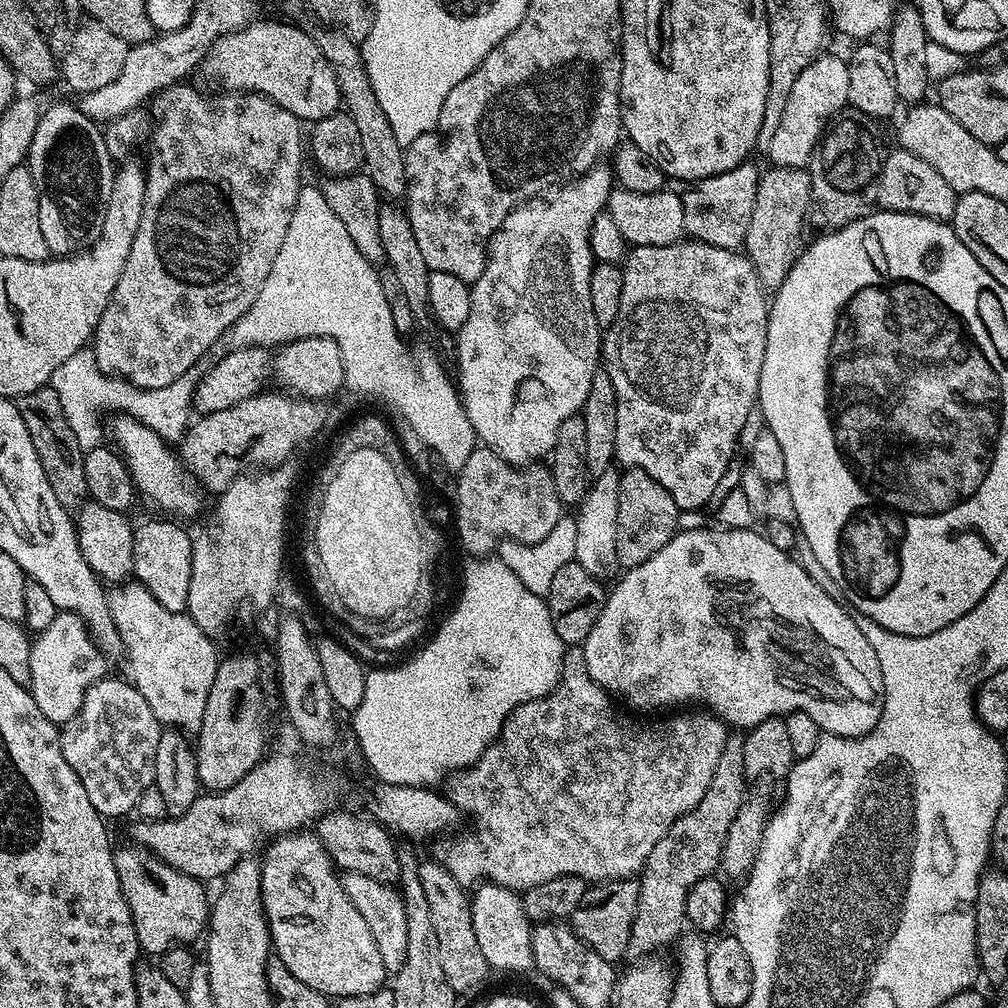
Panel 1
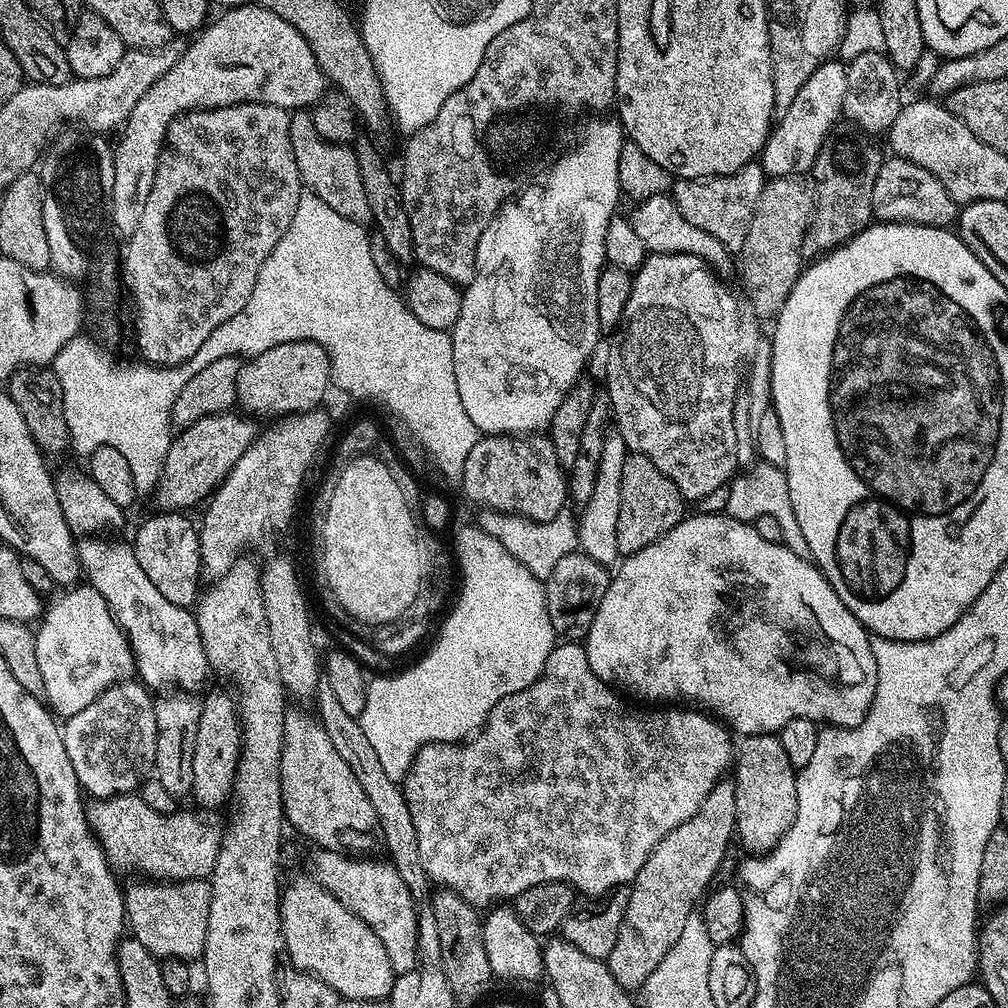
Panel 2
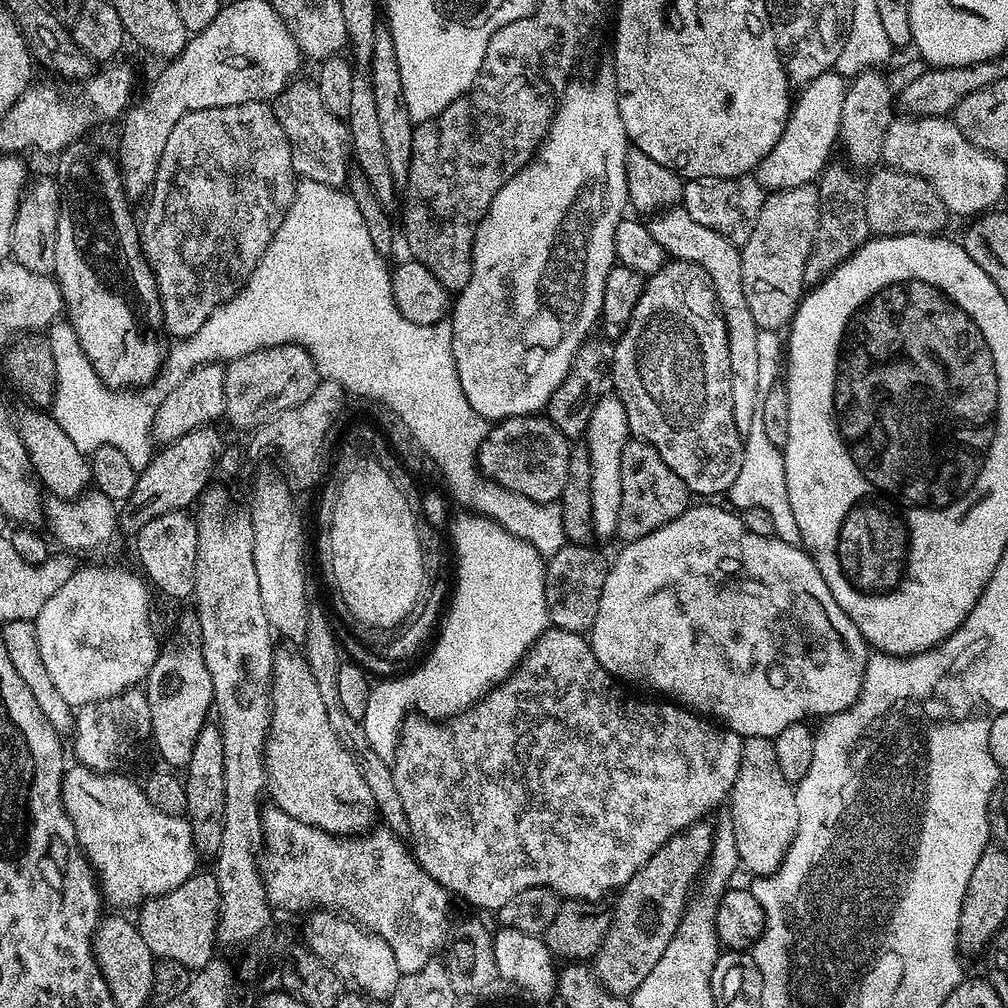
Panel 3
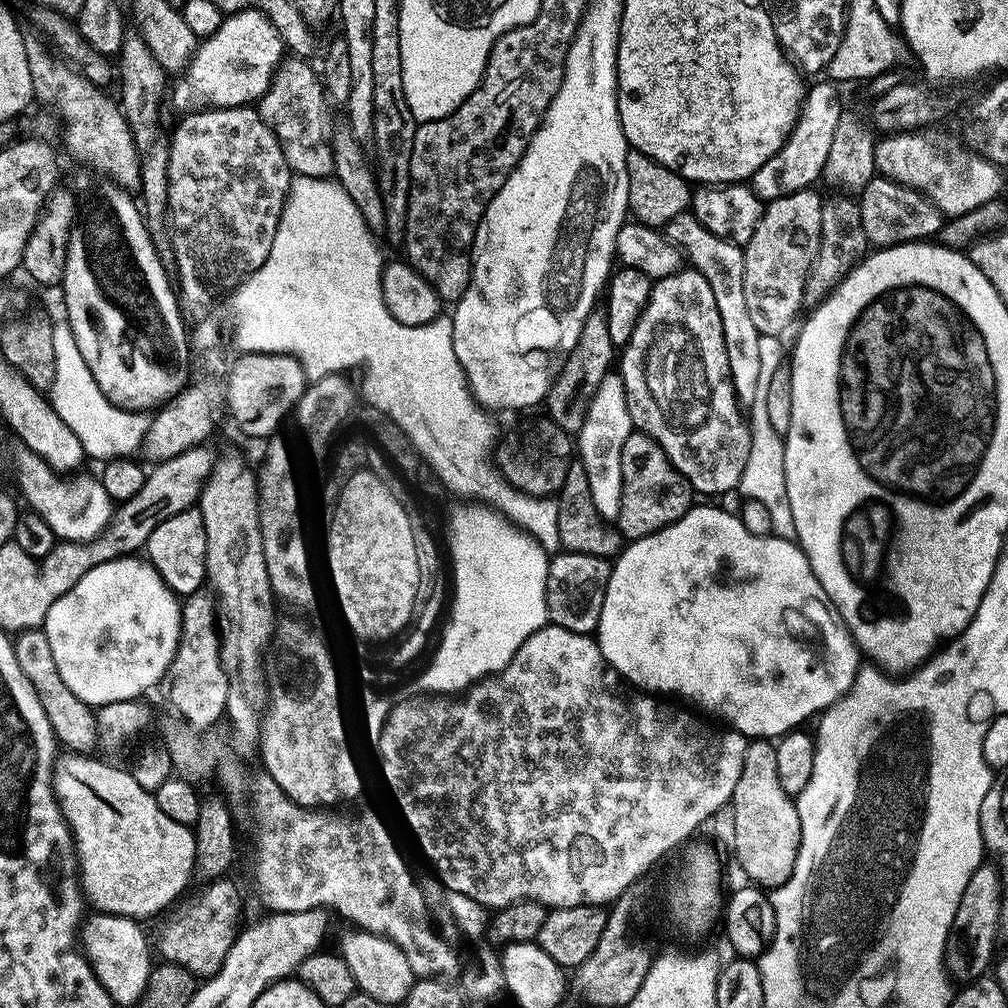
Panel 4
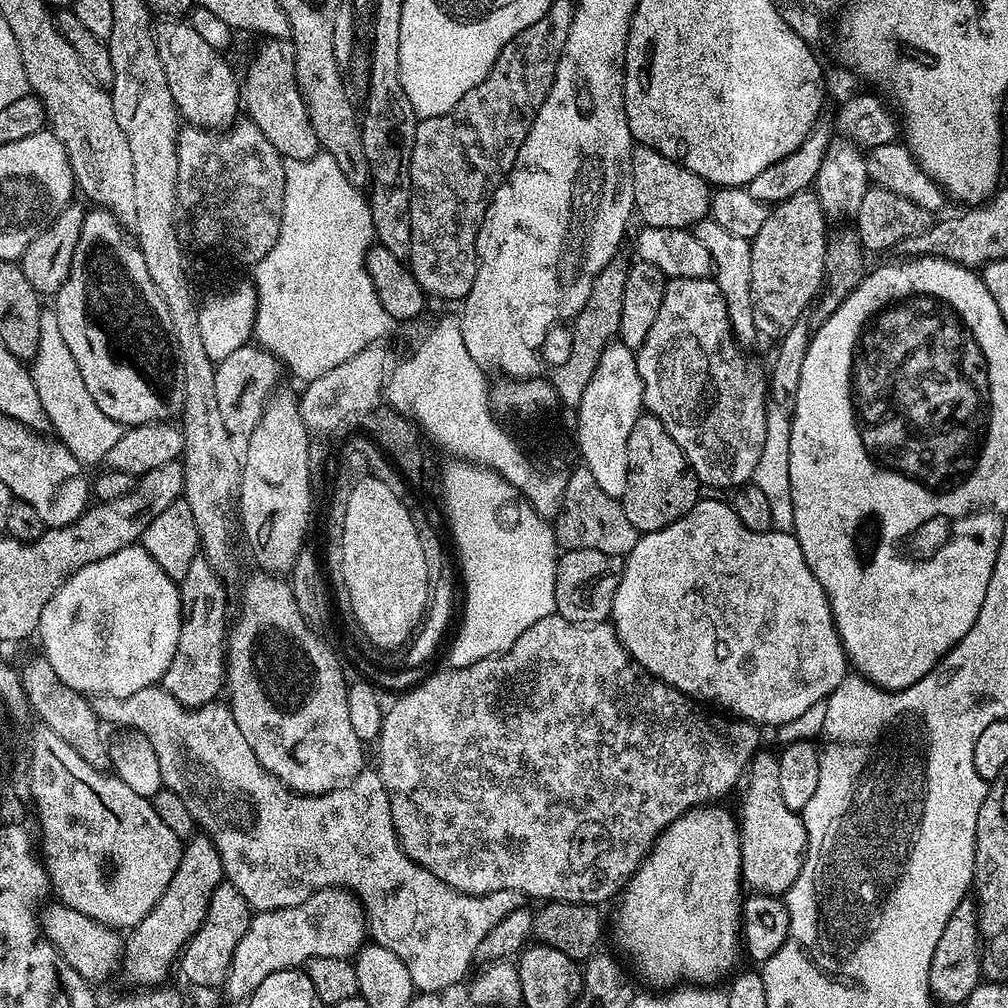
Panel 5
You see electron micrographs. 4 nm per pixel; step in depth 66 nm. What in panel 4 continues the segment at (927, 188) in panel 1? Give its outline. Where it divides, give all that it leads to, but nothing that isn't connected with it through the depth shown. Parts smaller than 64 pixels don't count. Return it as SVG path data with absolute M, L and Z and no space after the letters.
M875 175L858 194L862 230L866 230L869 245L877 249L893 248L895 244L914 244L935 237L945 224L945 217L926 199L904 184Z

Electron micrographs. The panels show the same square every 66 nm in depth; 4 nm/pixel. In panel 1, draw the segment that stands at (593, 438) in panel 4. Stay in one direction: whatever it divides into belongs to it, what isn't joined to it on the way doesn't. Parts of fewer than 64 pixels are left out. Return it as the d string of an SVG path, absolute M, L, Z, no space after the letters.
M609 466L599 473L589 483L584 499L578 504L574 515L578 539L574 550L575 563L586 570L594 579L601 582L612 582L617 579L621 571L618 562L618 486L620 485L620 472Z

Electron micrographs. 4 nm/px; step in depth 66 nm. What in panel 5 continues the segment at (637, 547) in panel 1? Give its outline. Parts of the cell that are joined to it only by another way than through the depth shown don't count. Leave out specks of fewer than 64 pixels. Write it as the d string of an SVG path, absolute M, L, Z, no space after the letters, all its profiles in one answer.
M642 414L638 422L634 422L634 430L630 430L628 439L628 488L622 497L626 518L630 518L641 534L662 530L681 520L698 503L696 488L696 475L678 442L670 438L662 421L650 414Z

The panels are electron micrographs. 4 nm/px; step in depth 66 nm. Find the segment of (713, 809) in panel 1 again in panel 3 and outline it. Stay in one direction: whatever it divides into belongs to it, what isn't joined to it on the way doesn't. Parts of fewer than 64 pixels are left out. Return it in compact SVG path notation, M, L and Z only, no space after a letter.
M697 822L689 828L683 828L677 836L671 836L661 848L650 857L648 861L619 889L615 897L616 908L611 909L612 925L602 942L602 946L596 951L590 967L595 973L596 981L606 991L614 996L627 997L634 993L645 981L650 970L654 969L658 960L662 958L666 948L674 938L679 924L682 922L685 908L688 907L690 893L697 883L698 877L705 871L712 850L714 833L708 822Z

